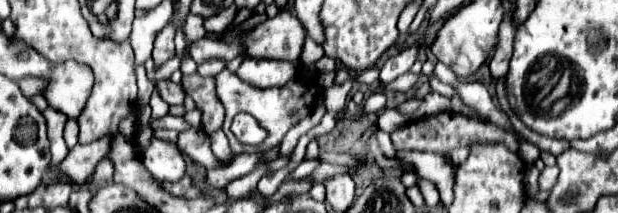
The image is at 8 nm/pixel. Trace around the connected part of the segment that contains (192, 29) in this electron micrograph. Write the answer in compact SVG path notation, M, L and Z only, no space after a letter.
M196 16L188 18L188 20L184 22L184 32L186 32L186 40L188 40L188 42L204 38L204 34L206 34L206 30L204 30L204 20L202 20L202 18L196 18Z

